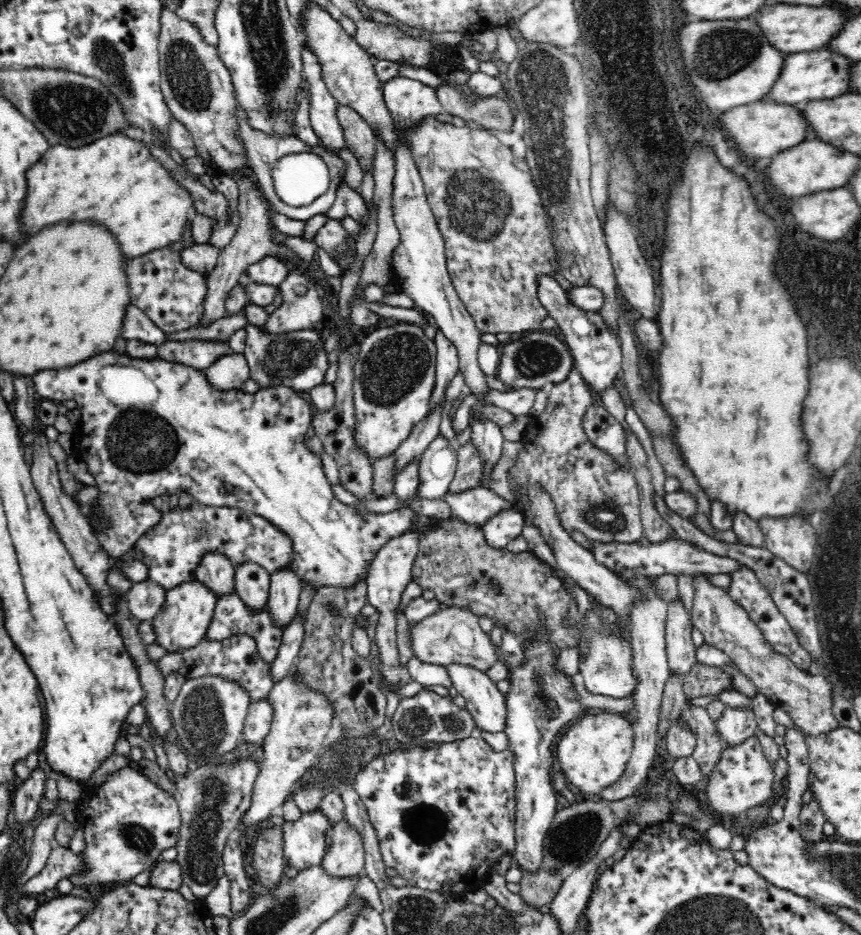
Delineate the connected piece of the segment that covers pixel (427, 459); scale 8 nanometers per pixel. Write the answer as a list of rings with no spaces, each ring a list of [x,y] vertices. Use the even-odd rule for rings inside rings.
[[[438,435],[418,460],[418,488],[415,499],[442,499],[448,493],[457,466],[457,452]]]

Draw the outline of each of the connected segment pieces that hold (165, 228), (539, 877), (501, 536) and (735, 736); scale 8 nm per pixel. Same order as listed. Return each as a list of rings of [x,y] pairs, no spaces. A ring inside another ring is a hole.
[[[119,133],[78,148],[60,144],[49,147],[41,160],[29,168],[25,177],[26,198],[22,202],[20,220],[22,230],[28,234],[28,238],[38,234],[42,228],[58,222],[96,222],[114,234],[124,254],[121,257],[125,263],[180,241],[188,216],[196,214],[188,191],[178,187],[174,179],[168,176],[168,171],[150,155],[150,151],[146,149],[146,140],[132,140]]]
[[[548,870],[539,873],[525,872],[519,882],[518,895],[520,895],[522,903],[526,903],[529,910],[539,910],[554,900],[563,880],[560,873],[552,873]]]
[[[516,506],[508,512],[500,512],[482,527],[486,543],[495,549],[506,549],[507,544],[520,535],[524,524],[524,514]]]
[[[726,708],[715,726],[722,742],[727,745],[727,748],[733,748],[755,736],[757,719],[753,711],[743,712]]]

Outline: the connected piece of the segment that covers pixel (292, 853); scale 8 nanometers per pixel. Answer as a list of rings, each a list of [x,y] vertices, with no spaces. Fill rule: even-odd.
[[[319,809],[309,813],[303,813],[300,820],[296,822],[285,821],[283,824],[284,837],[284,859],[285,866],[294,867],[298,872],[317,867],[321,864],[327,852],[325,843],[326,831],[330,831],[328,819]]]

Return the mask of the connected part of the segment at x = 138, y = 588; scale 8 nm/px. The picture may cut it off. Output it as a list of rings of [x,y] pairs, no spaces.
[[[150,579],[134,583],[126,594],[126,608],[132,616],[140,622],[151,621],[160,610],[165,601],[164,587]]]

